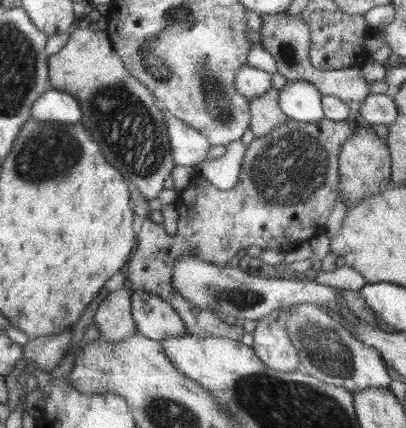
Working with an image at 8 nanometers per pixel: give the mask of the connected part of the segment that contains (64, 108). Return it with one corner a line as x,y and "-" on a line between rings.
49,87
34,101
30,117
36,122
78,123
81,109
70,95

